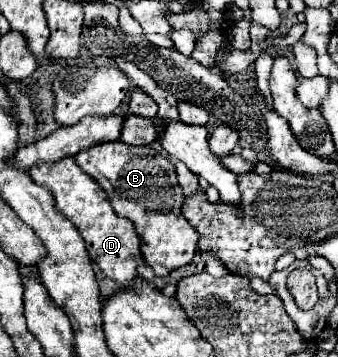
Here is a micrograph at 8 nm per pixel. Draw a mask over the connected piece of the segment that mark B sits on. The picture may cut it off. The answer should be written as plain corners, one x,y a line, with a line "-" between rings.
115,140
81,150
75,160
107,192
117,216
133,222
135,232
141,238
141,256
157,276
165,278
175,268
193,260
199,234
181,214
185,196
177,182
175,160
161,146
131,146

